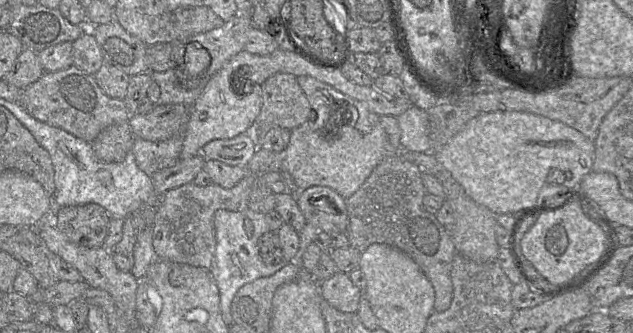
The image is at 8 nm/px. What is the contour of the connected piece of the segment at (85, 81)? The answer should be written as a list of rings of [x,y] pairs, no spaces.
[[[72,65],[56,72],[45,72],[36,82],[21,91],[19,103],[35,119],[65,130],[88,143],[108,126],[129,122],[130,112],[121,99],[107,96],[94,75]]]

